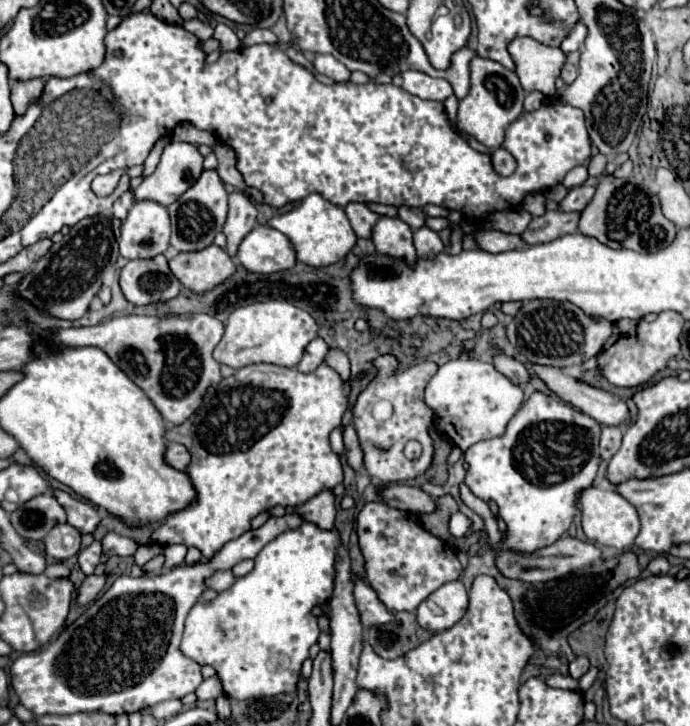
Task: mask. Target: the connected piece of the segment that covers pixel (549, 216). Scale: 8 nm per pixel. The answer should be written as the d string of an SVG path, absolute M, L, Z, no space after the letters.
M546 211L542 217L534 217L528 229L520 235L526 245L540 245L554 241L556 237L564 237L578 231L580 213L564 213L564 211Z

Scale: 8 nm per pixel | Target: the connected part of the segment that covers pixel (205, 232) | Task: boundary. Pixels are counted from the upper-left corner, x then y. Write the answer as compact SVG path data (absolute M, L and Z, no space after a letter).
M206 169L200 179L168 207L172 219L172 239L170 245L176 251L196 251L212 243L214 235L222 231L222 225L228 215L228 193L216 169Z

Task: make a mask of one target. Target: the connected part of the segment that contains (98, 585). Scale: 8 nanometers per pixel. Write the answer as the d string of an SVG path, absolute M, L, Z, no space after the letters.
M106 573L86 577L84 583L82 583L80 589L78 589L78 605L88 605L88 603L92 603L92 601L98 597L98 593L102 591L102 587L106 585L106 579L108 579Z

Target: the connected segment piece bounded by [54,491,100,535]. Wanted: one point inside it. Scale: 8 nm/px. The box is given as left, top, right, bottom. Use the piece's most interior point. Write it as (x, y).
(81, 514)

